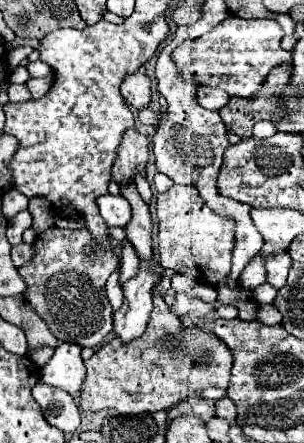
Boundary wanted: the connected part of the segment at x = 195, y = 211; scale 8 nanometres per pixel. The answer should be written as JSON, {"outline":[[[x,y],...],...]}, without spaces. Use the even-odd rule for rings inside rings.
{"outline":[[[173,185],[169,191],[161,193],[157,197],[157,217],[159,217],[161,265],[165,269],[175,269],[177,273],[185,273],[185,275],[193,277],[195,281],[201,281],[201,283],[217,287],[219,299],[235,303],[235,307],[239,309],[239,317],[245,319],[245,321],[251,321],[251,311],[255,311],[255,307],[257,307],[251,291],[245,291],[241,287],[239,287],[239,291],[231,291],[223,283],[223,279],[227,279],[227,271],[231,267],[231,251],[233,251],[235,232],[233,221],[217,215],[215,211],[211,211],[203,203],[203,199],[199,197],[199,191],[195,191],[195,187],[191,187],[191,185]]]}

